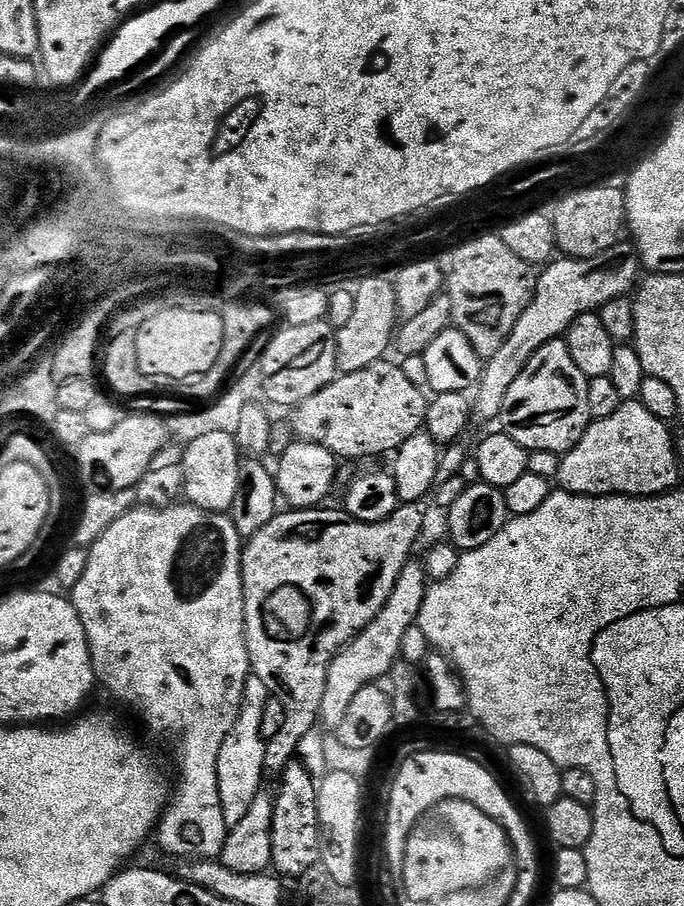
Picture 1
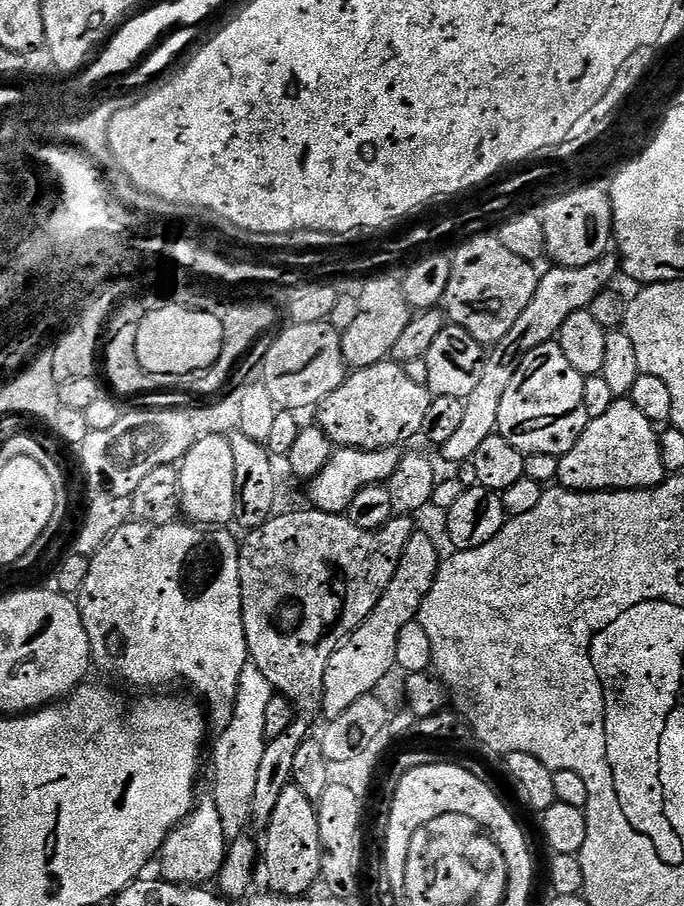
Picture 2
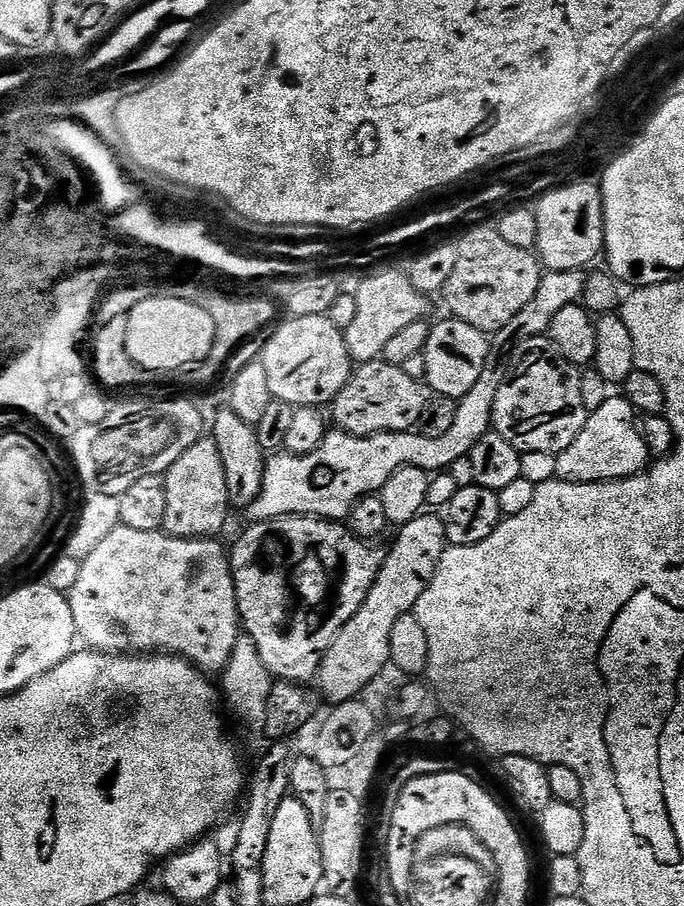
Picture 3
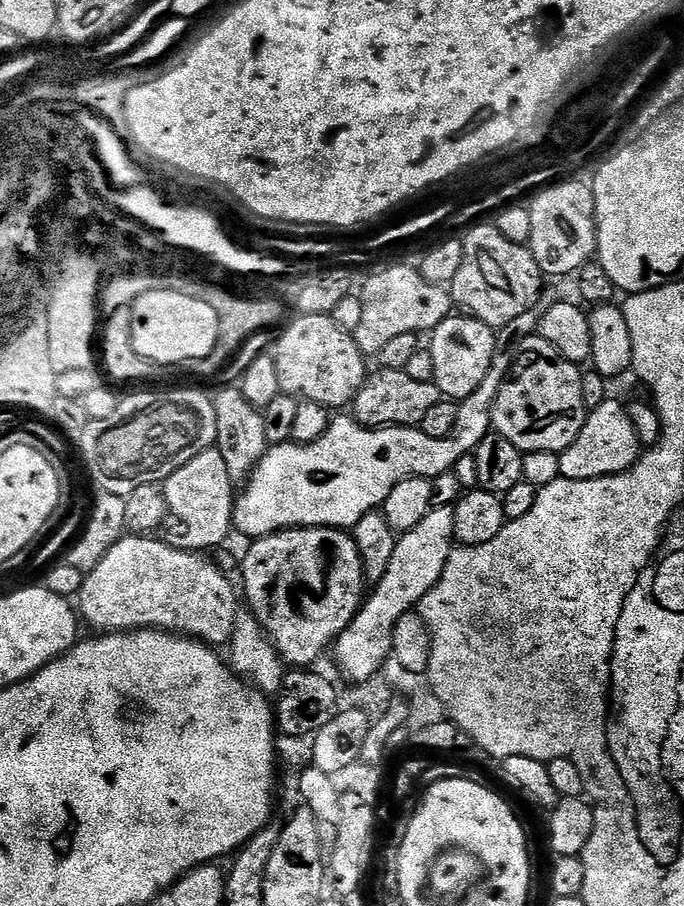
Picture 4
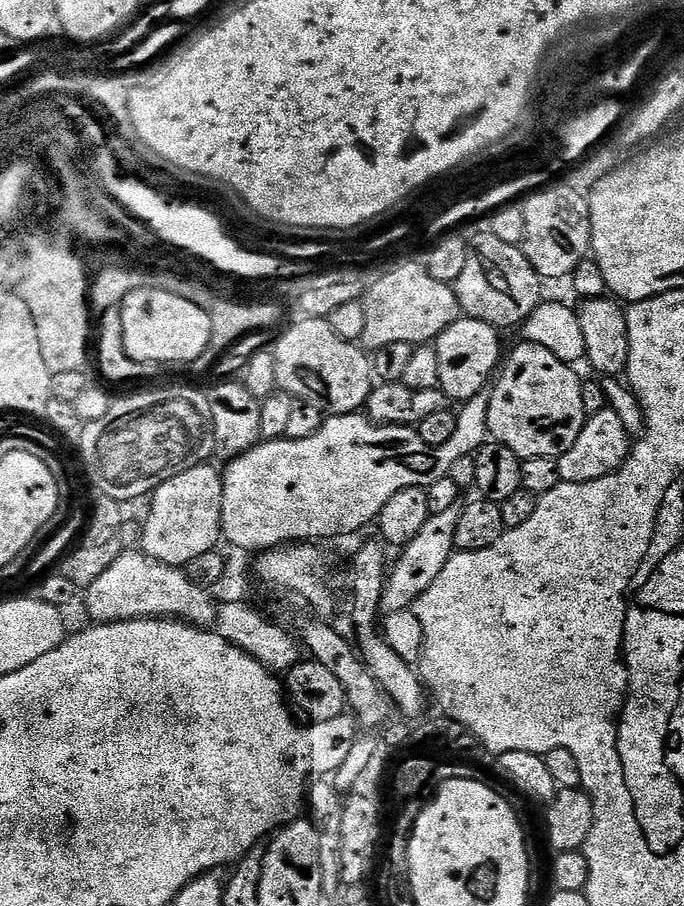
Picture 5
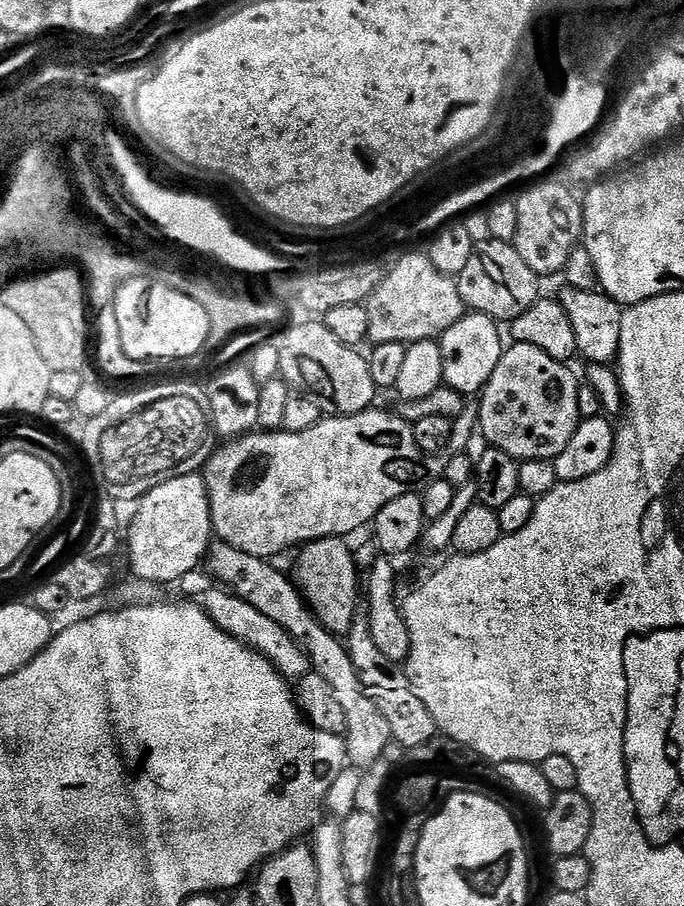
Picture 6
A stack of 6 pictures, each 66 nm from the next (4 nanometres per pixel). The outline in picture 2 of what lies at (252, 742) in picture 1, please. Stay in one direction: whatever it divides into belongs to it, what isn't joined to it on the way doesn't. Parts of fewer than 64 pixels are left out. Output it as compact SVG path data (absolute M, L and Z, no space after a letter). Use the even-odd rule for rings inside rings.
M251 662L242 670L242 678L236 695L234 714L230 722L223 729L224 732L216 740L216 745L211 745L212 772L216 775L216 781L212 784L211 799L216 801L218 806L218 818L222 818L222 830L229 841L237 840L245 835L246 829L252 824L252 807L254 806L254 789L258 783L258 769L262 762L262 754L266 754L266 746L269 737L266 734L266 710L270 707L270 698L274 695L272 683L266 678L266 674Z

